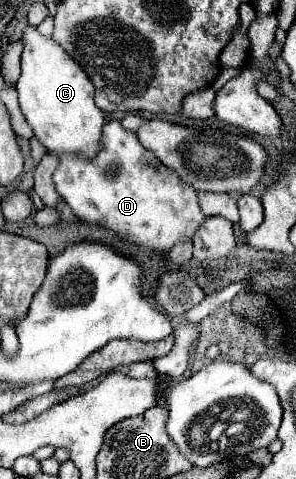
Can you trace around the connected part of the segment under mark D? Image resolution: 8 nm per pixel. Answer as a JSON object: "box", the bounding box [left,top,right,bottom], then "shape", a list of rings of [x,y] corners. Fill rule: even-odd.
{"box":[53,121,205,253],"shape":[[[109,121],[103,127],[101,149],[93,159],[61,155],[53,183],[73,213],[89,223],[101,223],[133,243],[167,253],[177,241],[193,237],[205,215],[199,209],[195,189],[165,167],[153,153],[141,147],[133,131]]]}

